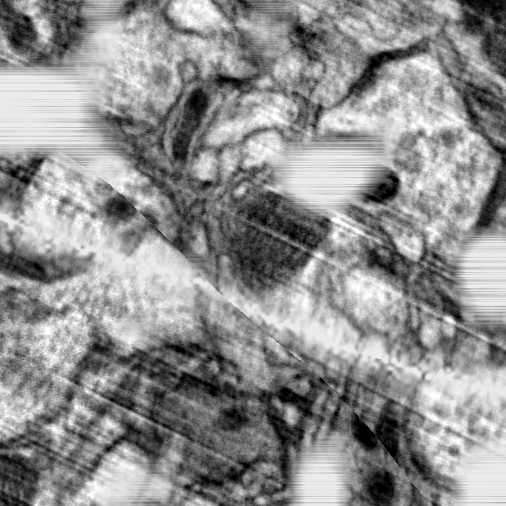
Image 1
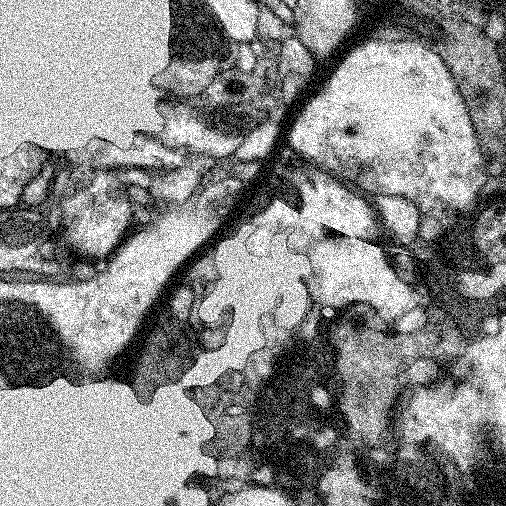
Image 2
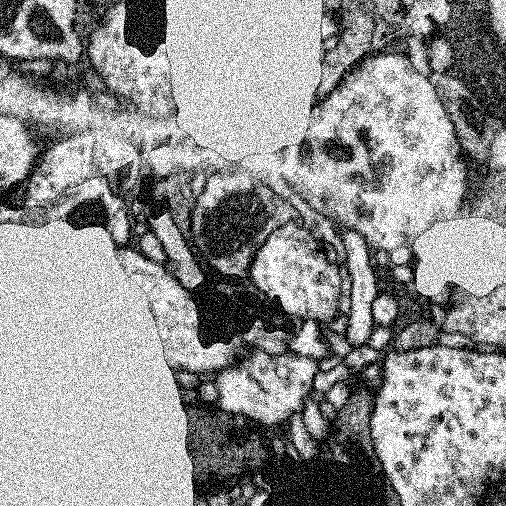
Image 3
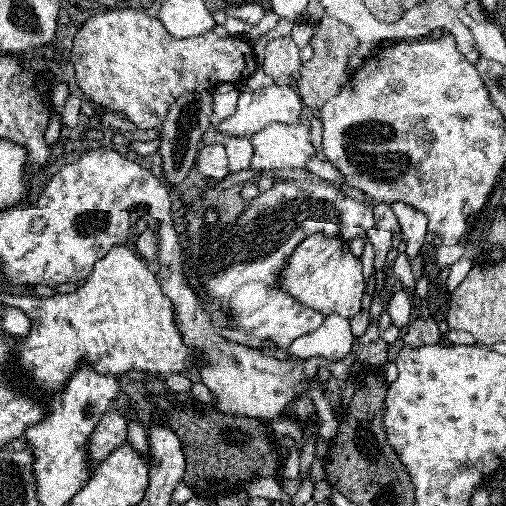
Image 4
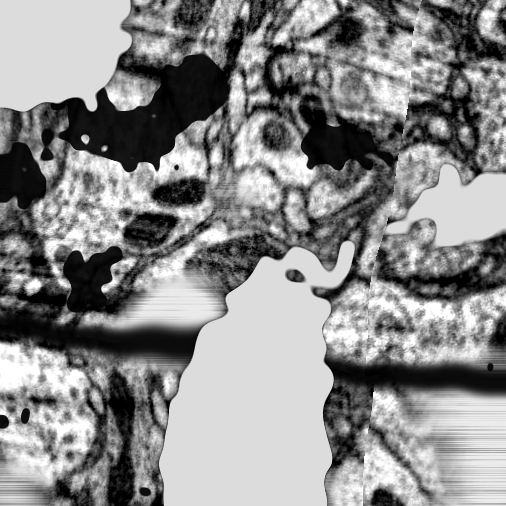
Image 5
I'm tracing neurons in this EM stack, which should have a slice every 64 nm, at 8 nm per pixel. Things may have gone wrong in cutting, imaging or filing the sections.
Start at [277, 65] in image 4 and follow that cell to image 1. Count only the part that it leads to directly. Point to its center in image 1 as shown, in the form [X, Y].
[290, 67]

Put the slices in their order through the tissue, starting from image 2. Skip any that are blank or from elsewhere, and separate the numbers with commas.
2, 5, 1, 4, 3

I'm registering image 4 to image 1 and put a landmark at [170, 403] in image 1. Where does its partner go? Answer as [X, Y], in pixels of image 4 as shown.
[160, 420]

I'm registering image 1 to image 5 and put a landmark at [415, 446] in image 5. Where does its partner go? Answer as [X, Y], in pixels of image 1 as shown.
[63, 468]

